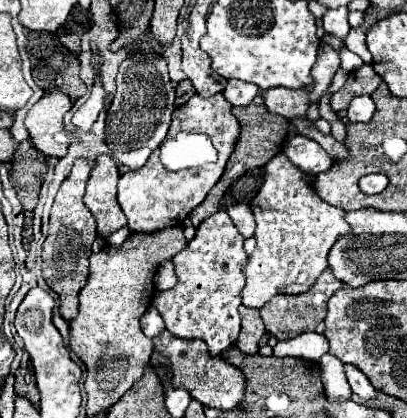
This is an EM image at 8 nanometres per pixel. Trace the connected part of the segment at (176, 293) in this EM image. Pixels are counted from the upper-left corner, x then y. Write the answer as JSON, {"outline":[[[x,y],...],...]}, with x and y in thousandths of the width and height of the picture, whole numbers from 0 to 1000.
{"outline":[[[543,498],[533,512],[499,526],[459,593],[425,612],[430,656],[440,665],[435,684],[396,694],[376,713],[376,732],[391,742],[410,789],[435,809],[494,809],[509,818],[518,852],[568,833],[587,804],[582,737],[602,684],[597,636],[612,627],[597,579],[602,569],[582,555],[563,512]]]}

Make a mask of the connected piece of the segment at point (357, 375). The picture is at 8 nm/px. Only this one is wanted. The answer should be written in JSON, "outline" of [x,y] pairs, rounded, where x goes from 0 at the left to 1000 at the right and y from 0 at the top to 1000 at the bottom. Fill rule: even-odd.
{"outline":[[[848,871],[848,900],[857,909],[862,933],[872,943],[882,943],[892,957],[916,957],[921,952],[921,928],[912,923],[912,914],[902,909],[902,900],[887,885],[877,885],[862,871]]]}

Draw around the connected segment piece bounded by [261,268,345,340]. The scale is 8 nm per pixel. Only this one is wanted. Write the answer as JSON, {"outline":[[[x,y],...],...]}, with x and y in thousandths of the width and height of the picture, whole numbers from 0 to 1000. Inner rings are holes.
{"outline":[[[803,641],[779,665],[774,684],[764,684],[764,694],[754,694],[754,703],[686,703],[686,708],[666,713],[666,722],[656,722],[656,732],[641,737],[641,761],[651,770],[656,794],[681,804],[681,813],[710,813],[710,809],[725,809],[744,794],[769,794],[779,785],[779,775],[794,770],[794,761],[803,751],[803,718],[818,708],[823,694],[833,694],[843,684],[848,679],[833,675],[813,656],[813,641]]]}

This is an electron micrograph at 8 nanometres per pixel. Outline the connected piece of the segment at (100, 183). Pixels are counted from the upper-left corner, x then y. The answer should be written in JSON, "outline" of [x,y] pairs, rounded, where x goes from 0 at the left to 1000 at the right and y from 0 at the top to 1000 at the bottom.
{"outline":[[[243,373],[214,431],[209,488],[233,517],[238,560],[248,569],[263,569],[283,550],[312,541],[312,522],[302,522],[297,493],[283,469],[287,431],[292,431],[287,388],[273,373]]]}

